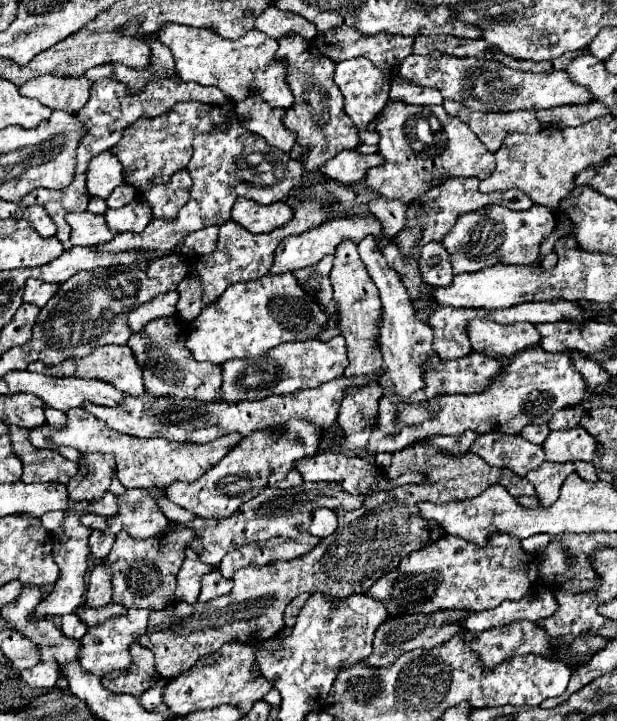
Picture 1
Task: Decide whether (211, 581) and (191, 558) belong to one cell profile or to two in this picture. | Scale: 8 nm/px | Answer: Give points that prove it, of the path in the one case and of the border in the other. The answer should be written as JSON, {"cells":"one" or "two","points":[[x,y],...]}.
{"cells":"two","points":[[199,601],[198,598],[201,590],[201,577],[206,572],[211,572],[213,570],[213,567]]}

